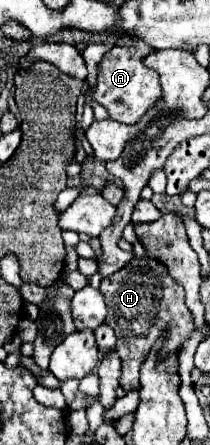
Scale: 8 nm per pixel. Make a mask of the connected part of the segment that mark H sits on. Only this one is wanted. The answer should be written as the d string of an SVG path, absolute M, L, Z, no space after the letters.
M142 257L142 259L132 259L118 273L102 279L100 293L106 299L108 305L106 323L116 333L116 351L122 359L120 385L124 391L134 391L140 387L138 381L140 367L148 357L154 341L162 335L162 331L168 329L166 337L168 349L176 349L182 347L182 343L188 339L190 331L194 329L192 313L184 303L184 289L168 275L162 263L150 257Z

